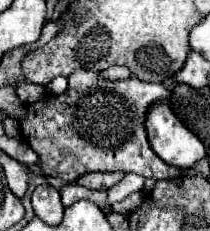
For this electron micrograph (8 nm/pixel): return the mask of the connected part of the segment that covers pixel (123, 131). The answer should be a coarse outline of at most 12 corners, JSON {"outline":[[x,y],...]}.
{"outline":[[68,76],[30,104],[22,138],[46,176],[174,180],[148,144],[162,84]]}

